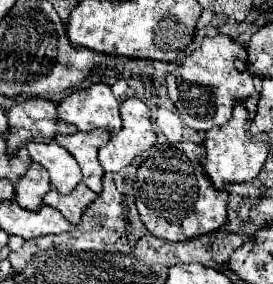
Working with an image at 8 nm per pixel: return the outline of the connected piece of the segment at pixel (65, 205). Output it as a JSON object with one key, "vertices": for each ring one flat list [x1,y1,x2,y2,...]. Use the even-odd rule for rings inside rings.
{"vertices":[[80,183,70,195,60,195,58,191,50,189,46,193,46,197,44,197,44,203,54,207,54,209,58,209,70,223,76,225,80,221,84,209,90,203,94,203,94,197,98,197,98,195,94,191,90,191,84,183]]}

